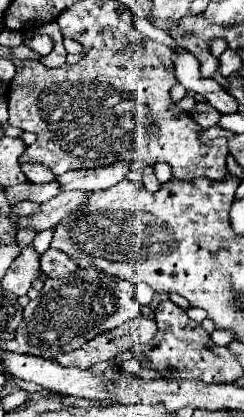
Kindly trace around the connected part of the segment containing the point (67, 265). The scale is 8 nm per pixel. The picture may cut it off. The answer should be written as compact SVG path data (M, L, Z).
M48 248L40 254L40 268L50 278L56 278L56 276L66 276L68 272L74 272L78 266L74 264L74 260L66 252L56 250L56 248Z

